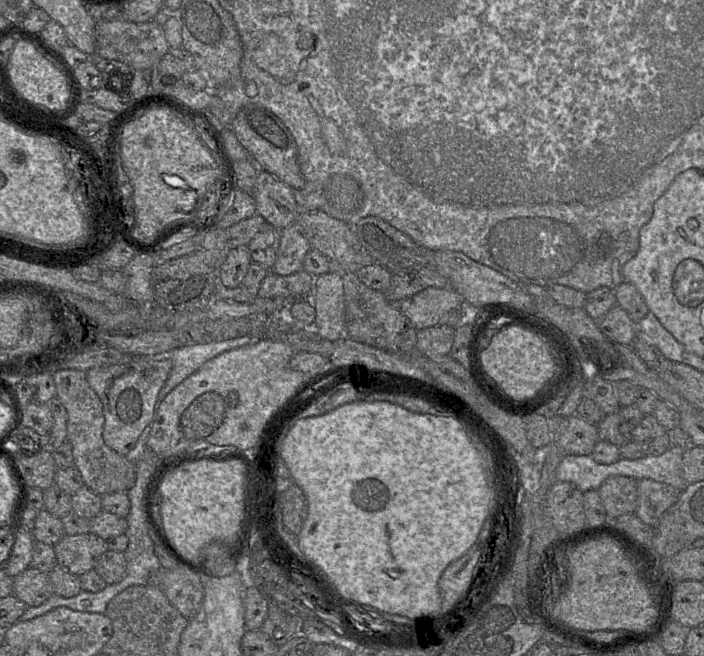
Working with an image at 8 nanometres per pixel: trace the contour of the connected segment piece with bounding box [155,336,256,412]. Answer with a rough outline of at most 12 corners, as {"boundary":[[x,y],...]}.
{"boundary":[[241,336],[181,346],[170,353],[172,371],[155,412],[170,391],[219,354],[250,344]]}

